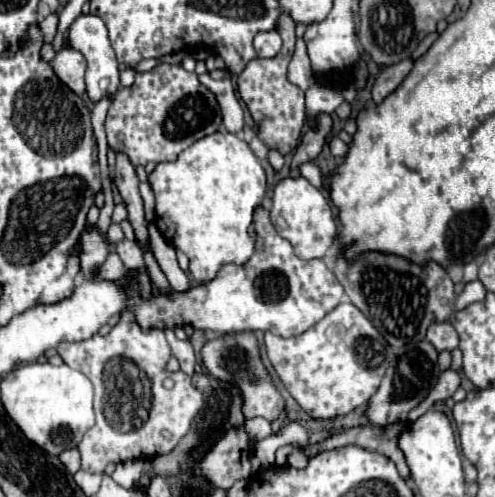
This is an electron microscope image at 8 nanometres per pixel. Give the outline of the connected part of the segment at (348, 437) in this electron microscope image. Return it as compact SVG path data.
M397 421L389 427L385 427L383 431L379 429L373 429L369 425L363 425L363 427L353 427L353 429L347 429L343 433L335 433L331 435L329 439L321 441L321 443L315 443L311 445L311 449L307 449L307 457L313 457L321 451L327 451L327 449L335 449L335 447L343 447L343 445L357 445L361 449L367 449L367 451L375 451L375 453L381 453L385 457L389 457L395 465L397 465L397 471L399 475L407 481L409 479L409 469L405 465L405 457L403 453L399 451L397 447L397 437L407 429L407 425L403 421Z

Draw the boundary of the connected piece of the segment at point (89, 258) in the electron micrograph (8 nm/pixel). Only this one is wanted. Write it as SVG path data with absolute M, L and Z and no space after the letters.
M97 225L85 229L79 239L79 261L81 261L81 273L89 273L93 279L99 265L107 259L111 243L99 233Z

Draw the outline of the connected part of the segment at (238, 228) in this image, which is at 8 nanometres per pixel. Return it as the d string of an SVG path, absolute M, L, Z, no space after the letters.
M227 131L207 135L187 147L175 161L159 163L149 175L149 183L157 197L155 225L173 247L181 249L189 257L189 273L195 281L207 283L217 275L221 265L243 265L249 261L255 243L253 235L249 233L249 225L253 221L255 207L261 205L263 195L266 194L267 181L259 159L243 139Z

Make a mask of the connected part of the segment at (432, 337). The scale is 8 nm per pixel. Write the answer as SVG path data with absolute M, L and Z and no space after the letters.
M433 323L425 337L439 353L453 351L459 345L459 335L451 323Z

